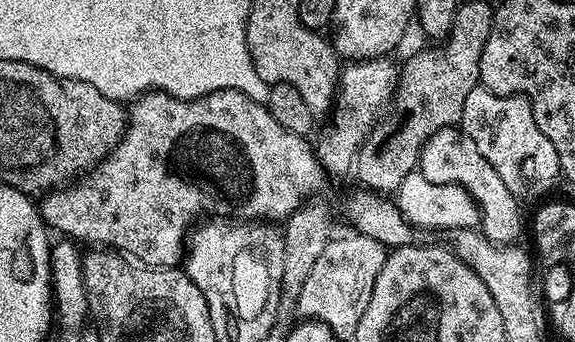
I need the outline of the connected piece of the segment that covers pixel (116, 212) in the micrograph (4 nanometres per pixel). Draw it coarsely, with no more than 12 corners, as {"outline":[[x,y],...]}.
{"outline":[[240,91],[130,104],[115,150],[46,192],[68,240],[148,267],[194,219],[283,221],[322,185]]}

